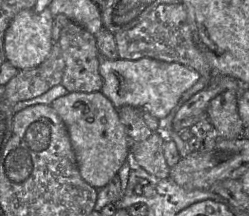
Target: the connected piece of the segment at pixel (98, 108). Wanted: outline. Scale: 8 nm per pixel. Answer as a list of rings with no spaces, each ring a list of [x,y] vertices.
[[[69,92],[51,105],[65,124],[81,177],[92,187],[105,187],[118,173],[130,151],[130,140],[117,108],[101,92]]]

